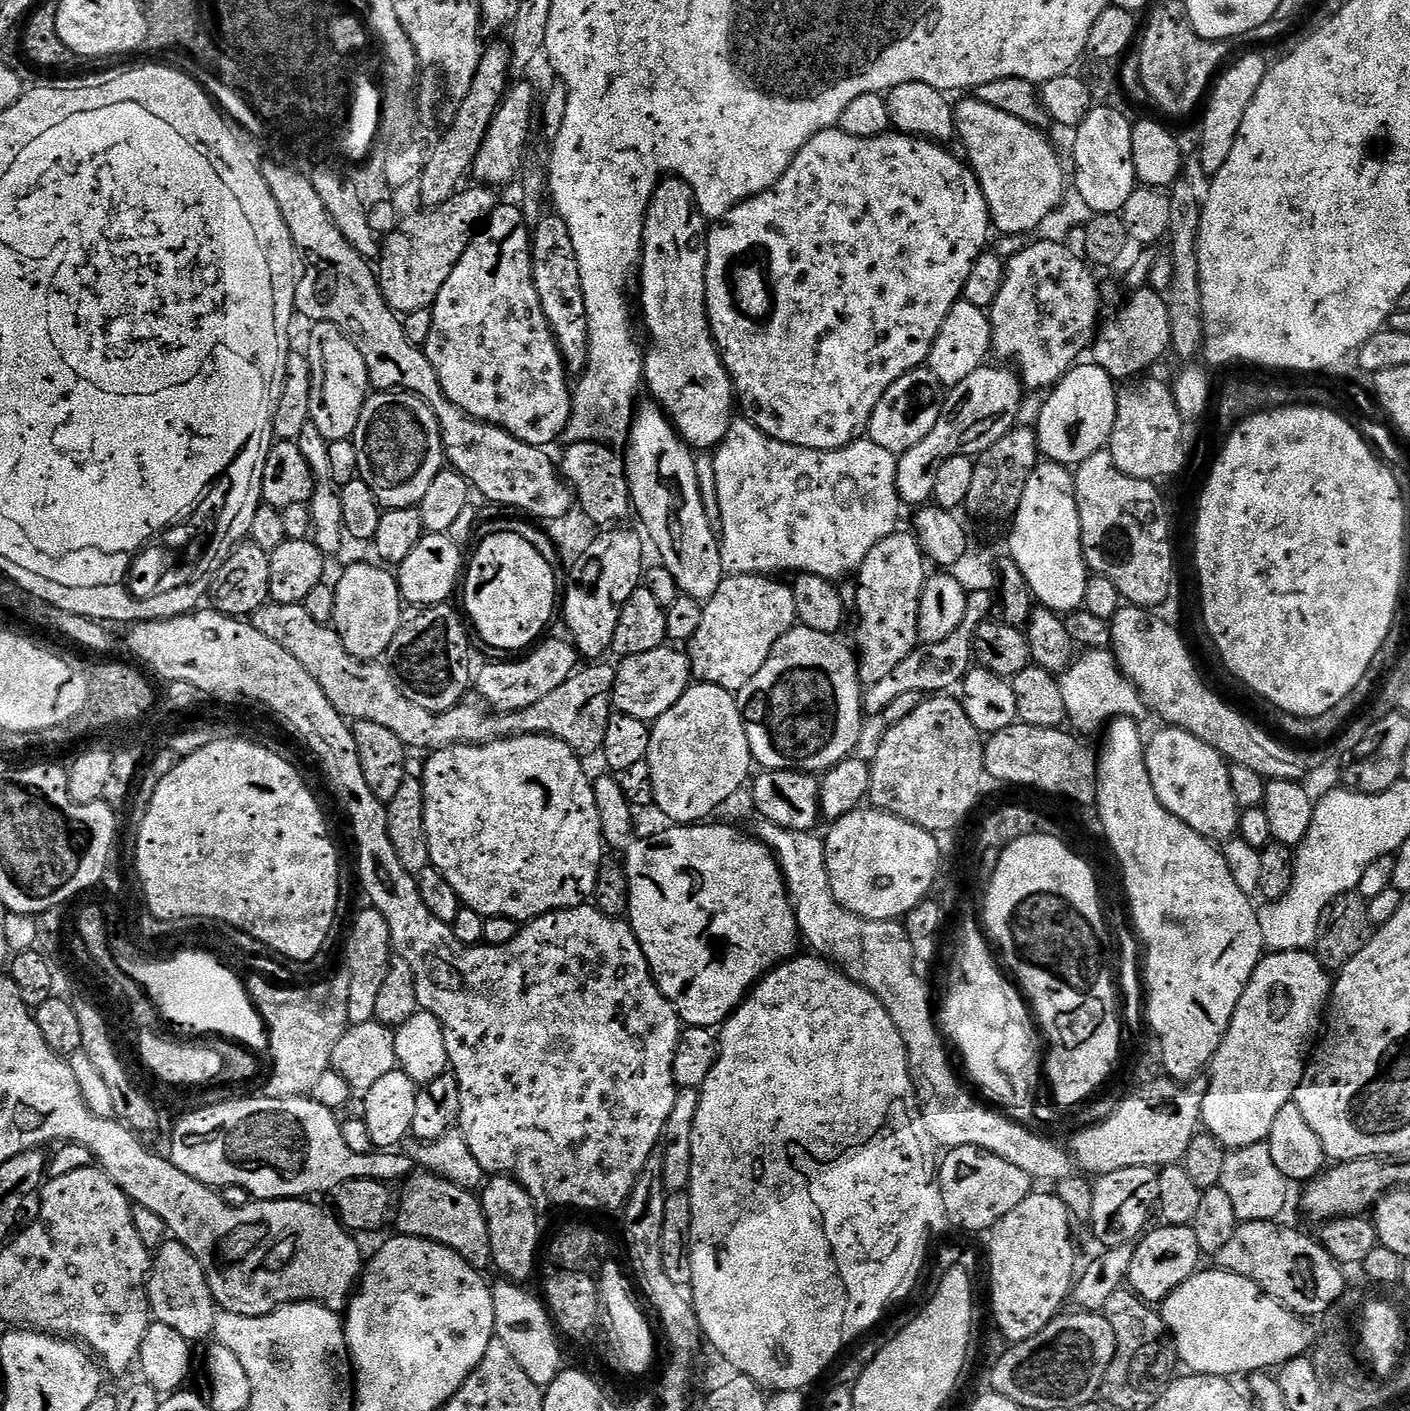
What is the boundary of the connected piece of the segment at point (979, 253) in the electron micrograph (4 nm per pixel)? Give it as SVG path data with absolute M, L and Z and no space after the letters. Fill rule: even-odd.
M839 126L827 128L804 143L774 187L731 208L727 216L711 229L706 298L712 337L728 365L735 391L748 392L749 398L756 403L755 423L773 440L823 452L848 447L853 440L869 431L872 415L886 392L907 372L921 367L933 355L936 339L947 316L962 300L967 280L977 271L981 257L985 255L988 235L994 232L992 214L988 211L979 177L963 159L960 161L944 148L947 147L919 136L885 134L858 138L854 134L846 134Z

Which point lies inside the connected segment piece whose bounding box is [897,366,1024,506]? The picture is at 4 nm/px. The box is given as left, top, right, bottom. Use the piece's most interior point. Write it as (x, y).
(976, 414)

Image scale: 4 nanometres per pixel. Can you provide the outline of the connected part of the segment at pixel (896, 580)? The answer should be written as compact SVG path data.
M897 530L870 550L858 570L856 604L860 608L860 629L856 632L855 647L858 649L860 678L865 685L882 682L882 678L886 678L918 646L920 603L924 586L930 579L927 567L920 540L911 531Z

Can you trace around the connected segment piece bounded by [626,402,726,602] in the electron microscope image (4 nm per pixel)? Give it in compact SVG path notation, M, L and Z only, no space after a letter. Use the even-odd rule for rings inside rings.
M649 402L650 404L641 403L638 408L638 415L633 419L632 427L626 437L626 450L632 454L632 473L628 475L628 488L632 491L632 503L635 511L640 511L640 516L644 519L644 524L648 527L647 535L653 536L656 539L658 547L664 551L664 559L662 564L664 567L669 568L673 572L673 576L676 578L676 582L680 587L681 593L685 596L692 596L694 599L701 602L707 602L712 599L712 595L718 590L718 586L724 579L726 579L726 573L724 570L724 562L722 560L722 554L720 553L721 537L718 535L717 525L708 517L708 504L704 501L704 488L700 485L700 468L696 465L697 453L693 451L687 440L684 439L683 435L678 431L676 425L666 415L664 408L656 402Z

